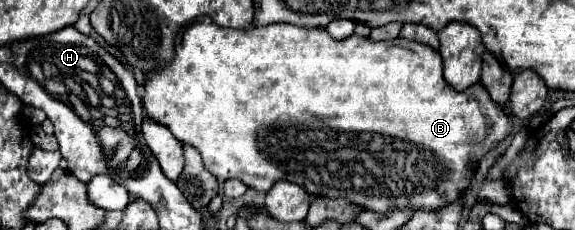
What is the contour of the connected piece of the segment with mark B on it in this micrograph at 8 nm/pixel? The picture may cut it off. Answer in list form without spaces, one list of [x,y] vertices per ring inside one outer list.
[[[201,17],[199,21],[193,21],[181,29],[175,43],[175,59],[171,65],[167,65],[163,71],[153,71],[147,75],[145,81],[145,95],[143,95],[143,107],[147,115],[169,127],[171,133],[181,141],[193,145],[201,155],[205,167],[219,179],[239,179],[247,187],[255,191],[267,193],[277,181],[285,179],[297,185],[303,185],[303,189],[315,197],[341,197],[345,201],[353,201],[355,205],[361,205],[367,211],[375,213],[387,213],[389,209],[429,209],[437,211],[445,205],[457,201],[463,191],[469,189],[471,179],[475,175],[475,167],[487,157],[501,141],[505,141],[509,135],[513,135],[513,121],[505,113],[503,107],[499,107],[487,93],[487,89],[479,83],[471,85],[465,91],[455,91],[445,83],[443,77],[443,65],[441,55],[417,41],[407,39],[393,39],[393,41],[371,41],[367,37],[351,35],[343,41],[333,39],[325,29],[305,29],[295,25],[269,25],[269,27],[251,27],[247,31],[241,29],[225,29],[215,25],[209,17]]]

